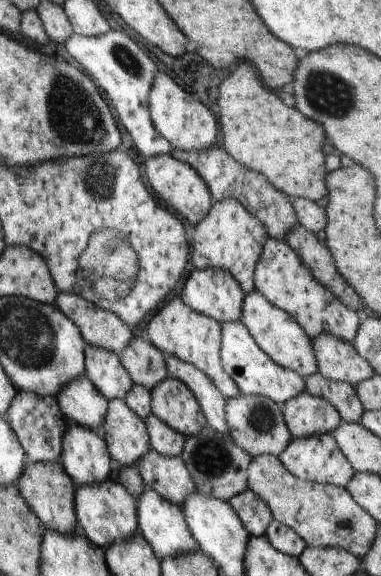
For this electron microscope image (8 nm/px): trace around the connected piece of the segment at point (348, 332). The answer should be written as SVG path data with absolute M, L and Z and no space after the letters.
M268 237L264 243L255 266L254 284L274 306L285 310L311 339L330 333L353 342L362 314L345 307L329 288L318 282L284 238Z

